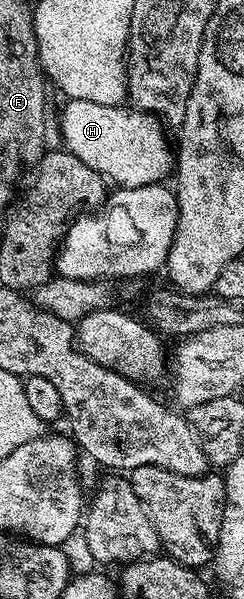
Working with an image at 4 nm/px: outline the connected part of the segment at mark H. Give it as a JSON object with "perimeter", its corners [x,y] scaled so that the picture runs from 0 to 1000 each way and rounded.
{"perimeter":[[[316,164],[283,165],[262,175],[270,177],[246,194],[258,245],[320,262],[336,274],[365,275],[455,306],[463,302],[463,309],[496,316],[590,312],[615,306],[660,306],[676,299],[668,295],[709,285],[713,254],[672,224],[676,212],[639,192],[500,174],[484,177],[410,175],[389,174],[385,169],[320,167]]]}

